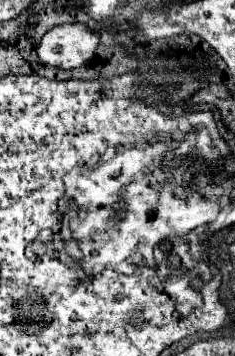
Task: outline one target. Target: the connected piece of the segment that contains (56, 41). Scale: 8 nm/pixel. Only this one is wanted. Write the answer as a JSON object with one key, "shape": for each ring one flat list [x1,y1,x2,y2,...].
{"shape":[[64,23,52,27,40,41,38,57,42,63,74,69,84,65,96,51,100,33,92,31,84,23]]}

